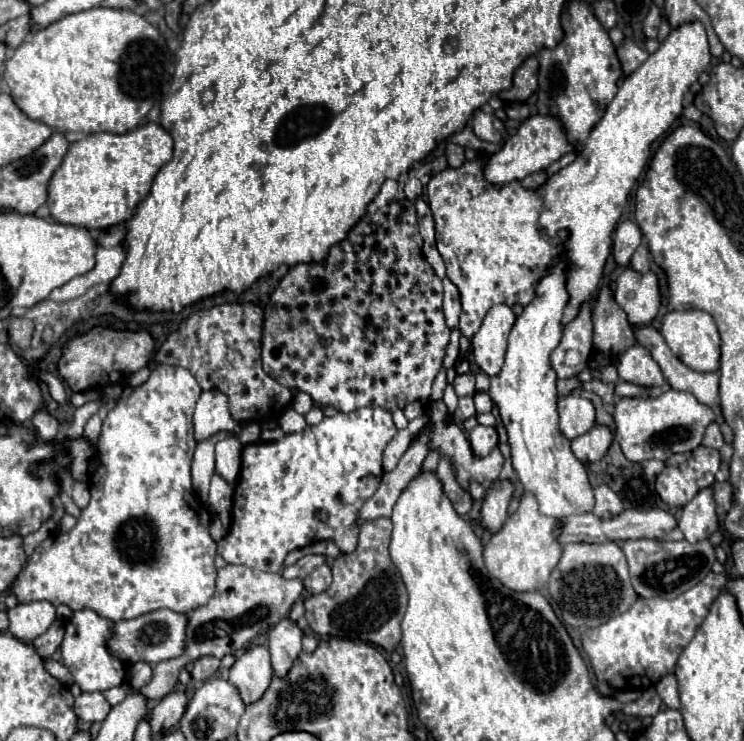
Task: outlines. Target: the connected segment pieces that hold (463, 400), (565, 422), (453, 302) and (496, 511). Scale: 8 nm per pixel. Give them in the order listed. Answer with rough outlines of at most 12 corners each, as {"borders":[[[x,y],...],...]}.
{"borders":[[[460,397],[454,419],[474,417],[472,397]],[[580,395],[558,399],[560,431],[570,441],[596,423],[594,405]],[[444,277],[443,313],[452,329],[460,317],[458,287]],[[496,481],[480,509],[484,529],[496,533],[508,519],[514,487]]]}

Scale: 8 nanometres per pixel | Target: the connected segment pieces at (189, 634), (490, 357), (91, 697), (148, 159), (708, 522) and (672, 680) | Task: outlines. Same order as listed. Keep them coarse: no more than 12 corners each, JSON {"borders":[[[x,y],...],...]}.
{"borders":[[[244,565],[218,569],[188,615],[184,653],[138,693],[158,701],[180,669],[236,653],[290,613],[304,585]],[[496,305],[470,339],[474,363],[488,377],[504,365],[516,315]],[[82,693],[74,713],[82,721],[102,723],[110,703],[102,693]],[[156,123],[72,143],[48,183],[58,223],[128,221],[172,159]],[[712,487],[682,507],[678,525],[688,543],[720,527]],[[666,675],[656,683],[660,699],[670,709],[680,709],[678,681]]]}

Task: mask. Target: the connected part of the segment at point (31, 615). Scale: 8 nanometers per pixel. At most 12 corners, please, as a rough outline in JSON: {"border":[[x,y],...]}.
{"border":[[48,601],[8,611],[10,633],[34,641],[56,620]]}

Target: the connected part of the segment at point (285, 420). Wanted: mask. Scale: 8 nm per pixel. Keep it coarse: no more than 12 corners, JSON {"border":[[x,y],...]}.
{"border":[[288,407],[278,425],[284,433],[296,433],[306,427],[300,413]]}

